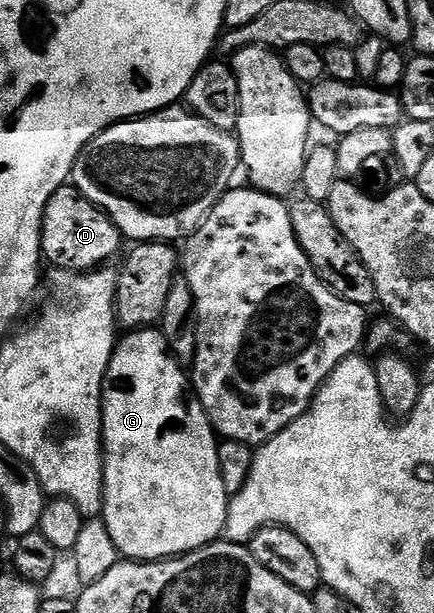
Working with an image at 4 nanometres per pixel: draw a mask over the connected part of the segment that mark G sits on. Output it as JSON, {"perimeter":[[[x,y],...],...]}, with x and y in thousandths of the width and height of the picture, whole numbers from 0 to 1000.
{"perimeter":[[[341,533],[286,542],[272,551],[260,579],[251,586],[247,610],[237,620],[237,834],[233,845],[247,856],[258,876],[286,910],[313,915],[371,915],[440,902],[465,889],[507,881],[514,861],[523,852],[523,819],[518,788],[509,788],[509,762],[505,760],[507,715],[500,711],[484,684],[477,680],[459,649],[449,646],[435,615],[422,610],[424,597],[412,584],[394,576],[389,560],[380,553],[373,535]]]}

